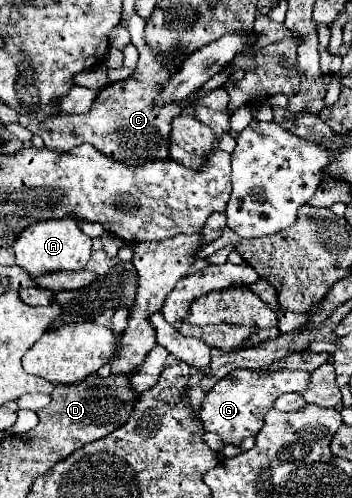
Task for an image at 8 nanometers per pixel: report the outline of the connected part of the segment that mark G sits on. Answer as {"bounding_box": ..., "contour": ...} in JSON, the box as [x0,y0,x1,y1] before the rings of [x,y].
{"bounding_box":[200,368,308,444],"contour":[[[238,368],[234,370],[232,374],[224,376],[212,390],[208,390],[208,396],[204,398],[204,406],[200,410],[200,420],[204,424],[204,430],[208,432],[216,432],[220,434],[220,438],[226,442],[226,444],[240,444],[244,438],[248,436],[256,436],[264,424],[264,416],[266,412],[272,408],[272,402],[280,396],[280,394],[286,394],[286,392],[298,392],[304,388],[304,384],[308,384],[308,372],[302,372],[302,370],[274,370],[272,374],[270,372],[264,372],[264,370],[250,370],[250,368]]]}

